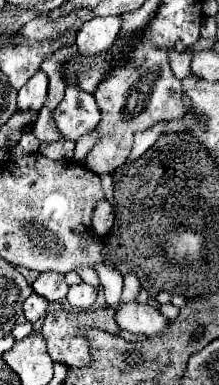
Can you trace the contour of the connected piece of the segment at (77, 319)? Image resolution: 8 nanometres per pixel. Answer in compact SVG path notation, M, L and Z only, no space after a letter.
M102 307L102 309L96 309L96 311L52 311L52 313L48 313L46 319L44 319L42 337L46 339L50 357L54 361L62 361L62 363L66 363L70 367L86 365L86 361L90 361L88 345L86 345L86 341L82 341L82 337L78 337L78 329L84 329L84 327L96 327L96 329L108 331L112 335L118 335L122 339L138 339L138 335L118 329L114 313L116 313L114 307Z

